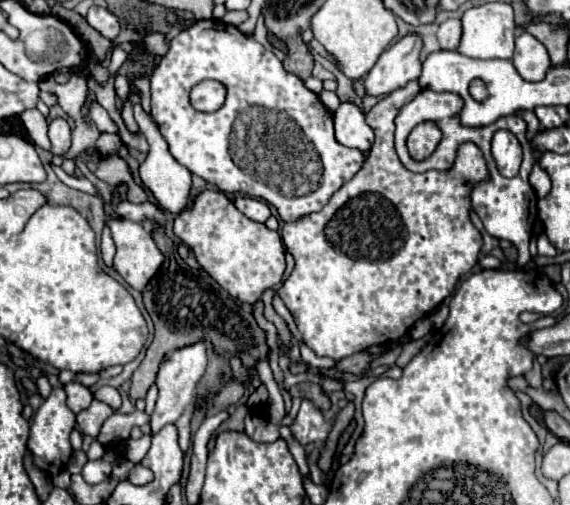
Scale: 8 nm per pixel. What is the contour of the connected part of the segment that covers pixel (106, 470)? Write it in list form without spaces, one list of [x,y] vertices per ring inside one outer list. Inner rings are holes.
[[[94,460],[94,462],[86,462],[86,466],[82,468],[82,478],[88,484],[100,484],[102,480],[106,480],[112,474],[112,464],[106,460]]]

